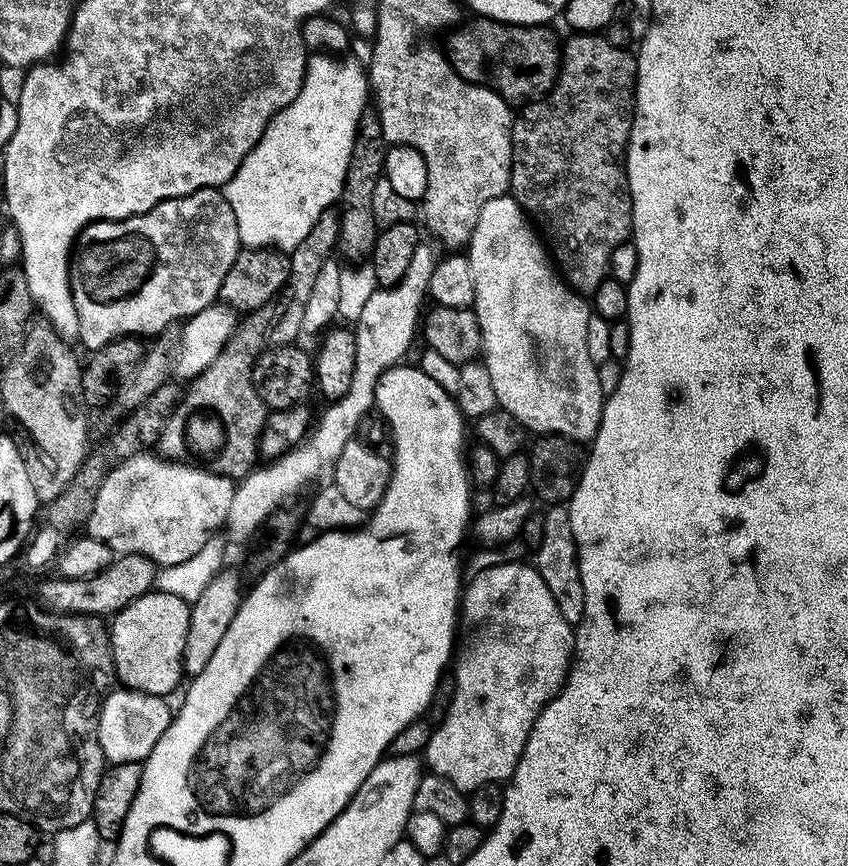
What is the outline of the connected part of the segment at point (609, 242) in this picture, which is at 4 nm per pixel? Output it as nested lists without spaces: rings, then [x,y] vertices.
[[[572,34],[572,37],[562,44],[562,59],[560,61],[560,77],[556,85],[542,99],[525,104],[512,117],[512,173],[508,183],[510,194],[517,200],[525,213],[534,221],[535,227],[542,233],[559,271],[569,288],[581,294],[591,294],[598,290],[603,280],[609,279],[608,267],[612,264],[612,255],[616,247],[624,239],[633,235],[632,230],[632,195],[628,189],[628,169],[626,157],[628,154],[628,138],[632,134],[634,105],[636,102],[636,57],[630,51],[611,44],[604,34]]]

